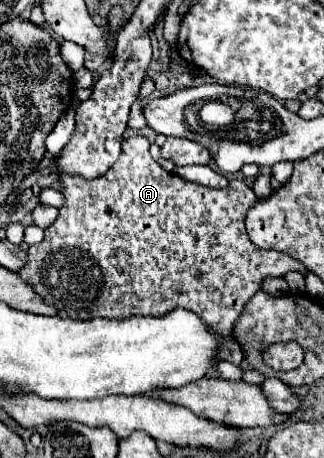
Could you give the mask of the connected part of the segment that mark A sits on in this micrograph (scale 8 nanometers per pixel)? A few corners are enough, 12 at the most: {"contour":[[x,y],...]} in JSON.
{"contour":[[144,136],[64,206],[18,276],[74,320],[194,312],[230,338],[266,276],[242,180],[166,172]]}

